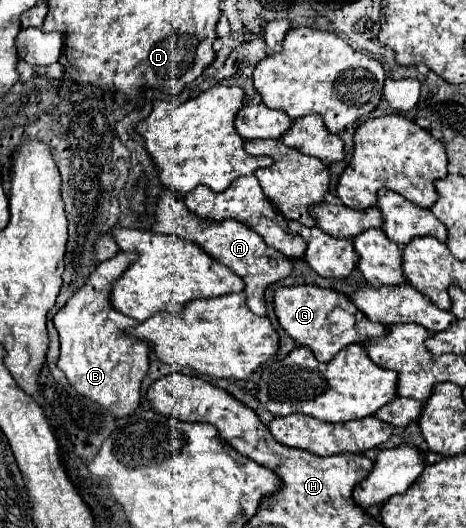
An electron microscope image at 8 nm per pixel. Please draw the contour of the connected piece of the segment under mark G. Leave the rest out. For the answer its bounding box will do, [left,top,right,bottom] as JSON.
[274,285,386,361]

